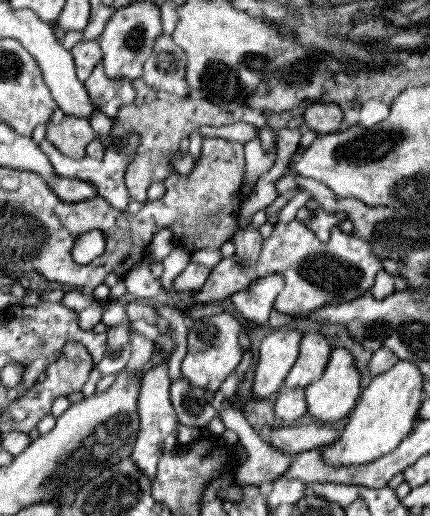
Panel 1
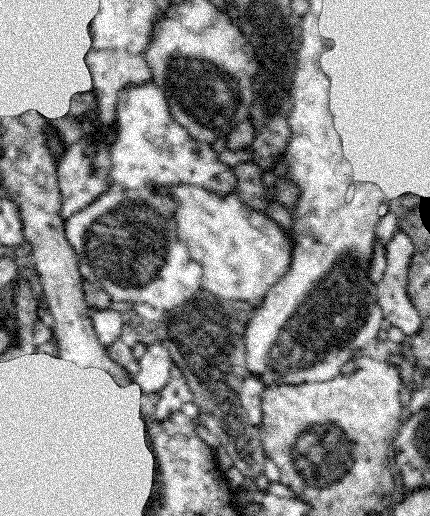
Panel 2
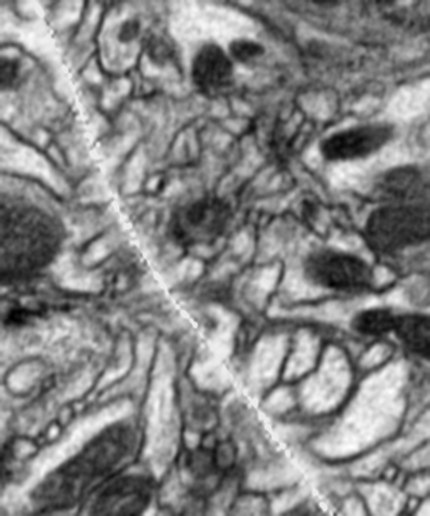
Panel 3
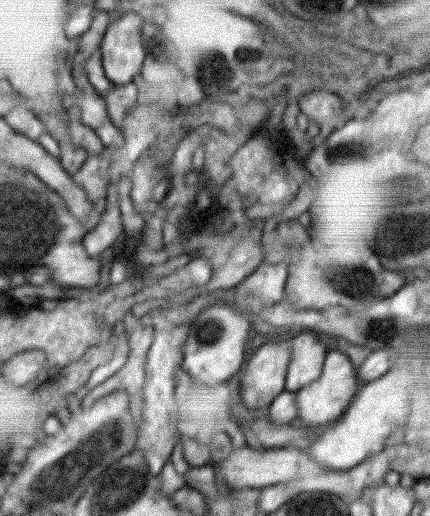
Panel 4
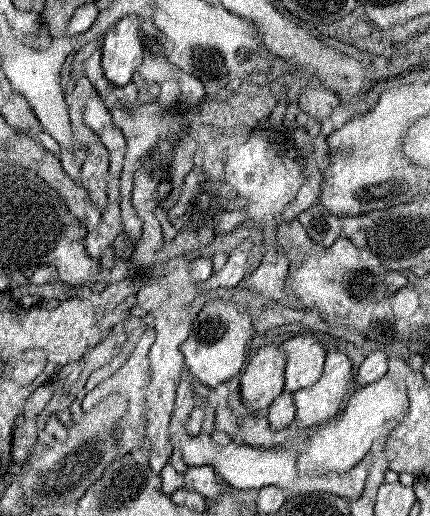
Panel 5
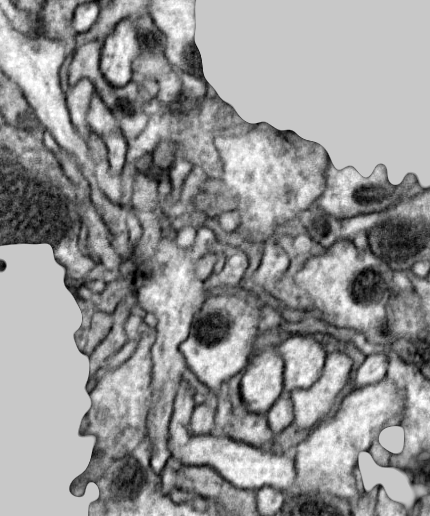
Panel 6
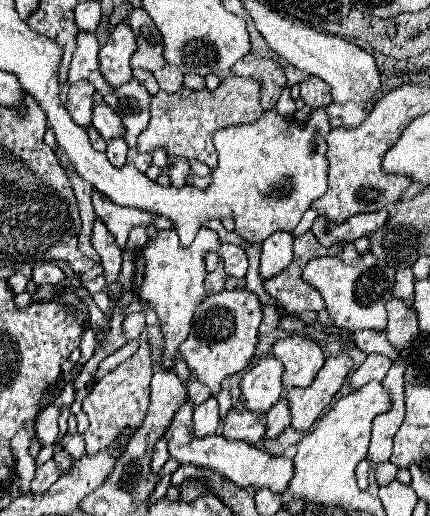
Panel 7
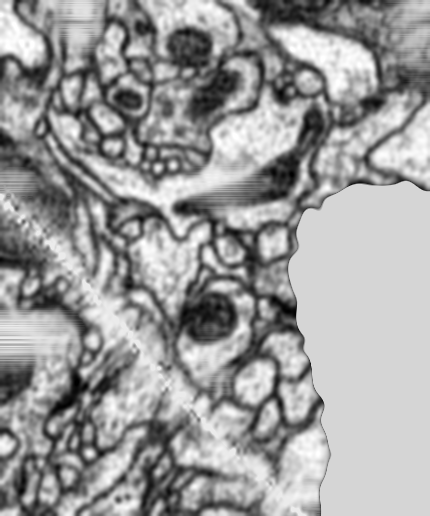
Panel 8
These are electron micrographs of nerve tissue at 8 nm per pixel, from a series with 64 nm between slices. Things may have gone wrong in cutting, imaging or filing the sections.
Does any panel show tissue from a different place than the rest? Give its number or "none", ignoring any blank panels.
2

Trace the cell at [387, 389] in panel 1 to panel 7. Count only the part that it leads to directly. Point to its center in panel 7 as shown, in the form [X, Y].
[324, 469]

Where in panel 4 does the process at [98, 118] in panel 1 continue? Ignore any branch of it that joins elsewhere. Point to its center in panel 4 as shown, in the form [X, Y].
[112, 138]

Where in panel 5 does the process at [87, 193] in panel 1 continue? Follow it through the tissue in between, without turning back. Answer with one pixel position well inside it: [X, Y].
[93, 176]

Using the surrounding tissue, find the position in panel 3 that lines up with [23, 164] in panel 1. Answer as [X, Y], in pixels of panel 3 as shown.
[27, 171]

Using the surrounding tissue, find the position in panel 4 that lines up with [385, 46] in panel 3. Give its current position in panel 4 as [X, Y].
[389, 53]

